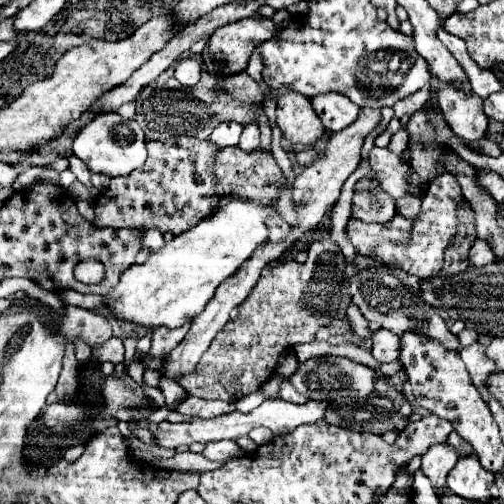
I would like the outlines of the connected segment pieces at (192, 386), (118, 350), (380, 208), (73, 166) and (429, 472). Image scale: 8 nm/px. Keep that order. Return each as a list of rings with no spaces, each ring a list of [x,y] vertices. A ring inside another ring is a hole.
[[[322,231],[322,237],[314,241],[308,249],[308,259],[304,263],[288,261],[274,267],[264,267],[258,285],[248,295],[248,299],[239,306],[239,315],[228,321],[217,334],[210,349],[202,355],[194,373],[182,377],[180,385],[194,397],[202,399],[222,399],[222,401],[238,401],[252,391],[258,391],[260,385],[274,373],[278,365],[278,357],[294,343],[308,343],[314,339],[320,327],[326,327],[338,313],[342,303],[342,283],[344,283],[346,261],[342,257],[340,247],[330,237],[330,231]],[[320,257],[334,257],[334,263],[322,263]]]
[[[110,337],[104,345],[92,349],[92,357],[96,358],[96,362],[104,363],[110,362],[114,365],[122,363],[124,359],[124,345],[122,345],[122,339],[118,337]]]
[[[362,191],[352,199],[352,213],[362,221],[388,221],[394,217],[394,203],[378,201],[376,191]]]
[[[72,155],[68,158],[70,164],[70,170],[74,173],[76,178],[89,189],[93,189],[94,186],[91,182],[91,172],[86,167],[84,162],[80,160],[75,155]]]
[[[436,443],[422,455],[422,471],[432,481],[432,487],[440,489],[446,485],[446,475],[456,465],[458,457],[458,451],[448,443]]]

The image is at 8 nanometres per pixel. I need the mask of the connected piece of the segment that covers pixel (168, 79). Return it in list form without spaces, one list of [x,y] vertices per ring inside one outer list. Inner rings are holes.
[[[176,65],[168,67],[158,77],[158,83],[156,87],[152,87],[150,97],[142,95],[140,99],[136,99],[136,121],[148,139],[166,141],[168,137],[176,137],[176,135],[208,139],[218,123],[238,121],[246,125],[254,121],[250,105],[252,103],[260,105],[264,95],[258,83],[246,71],[234,75],[212,75],[208,71],[202,71],[200,81],[194,87],[180,85],[178,79],[174,77],[174,71]]]

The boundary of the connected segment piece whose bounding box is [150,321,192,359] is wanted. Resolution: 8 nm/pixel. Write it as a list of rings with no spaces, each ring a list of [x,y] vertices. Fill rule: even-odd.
[[[184,323],[182,327],[178,329],[168,329],[168,327],[154,327],[152,329],[152,347],[150,347],[150,357],[162,357],[162,355],[168,355],[182,339],[184,335],[188,333],[190,329],[190,323]]]

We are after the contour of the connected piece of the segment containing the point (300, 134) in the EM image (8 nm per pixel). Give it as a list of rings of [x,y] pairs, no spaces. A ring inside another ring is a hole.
[[[290,87],[278,89],[276,123],[292,143],[314,143],[326,129],[312,109],[310,99]]]

